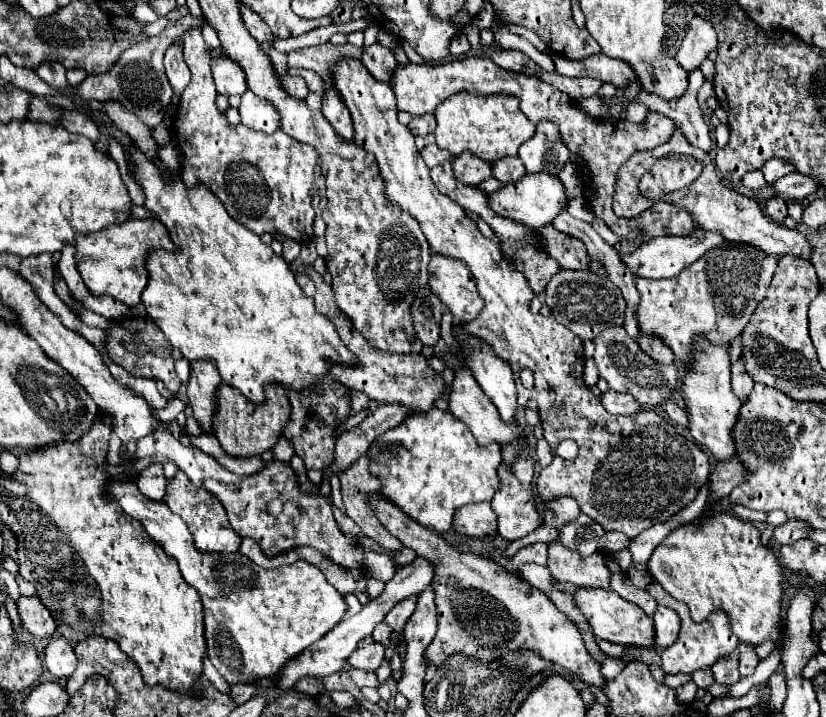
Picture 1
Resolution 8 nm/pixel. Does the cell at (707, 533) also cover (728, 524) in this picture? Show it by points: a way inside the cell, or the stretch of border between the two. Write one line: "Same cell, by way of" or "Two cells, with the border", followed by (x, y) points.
Same cell, by way of (724, 518)

